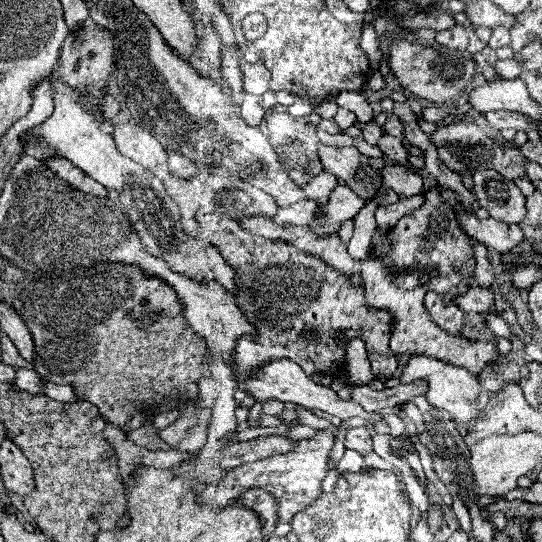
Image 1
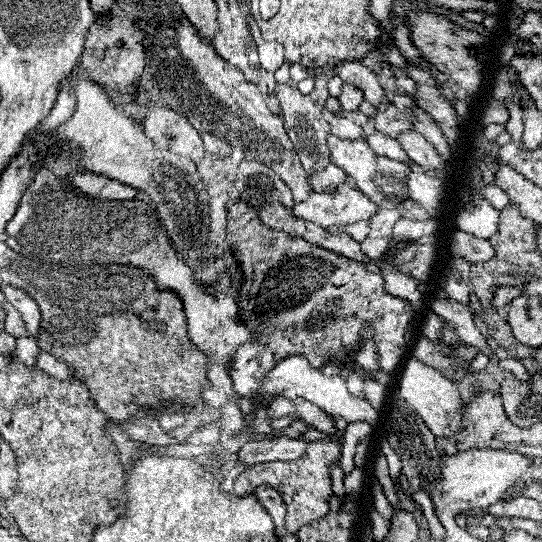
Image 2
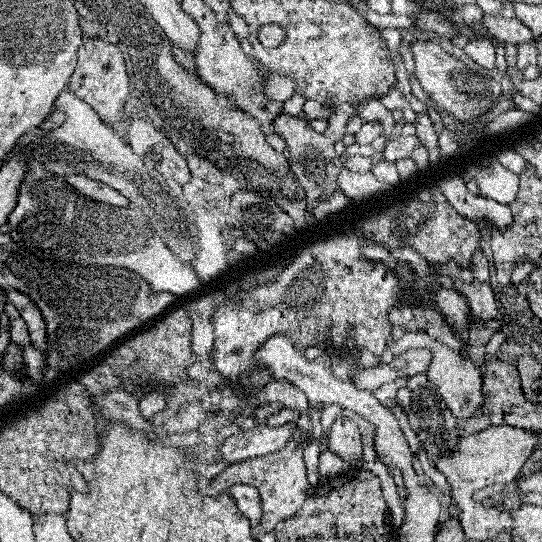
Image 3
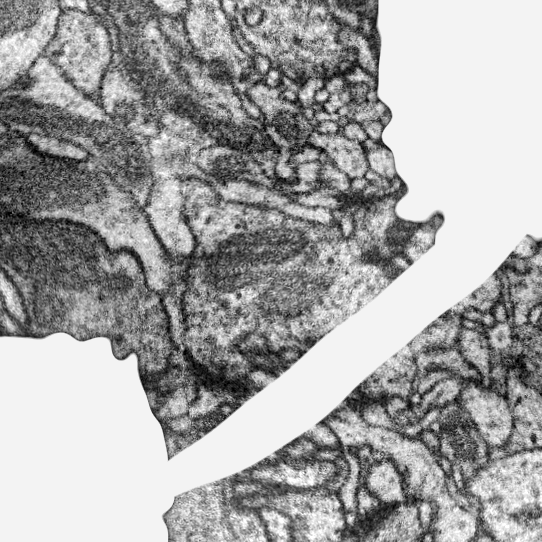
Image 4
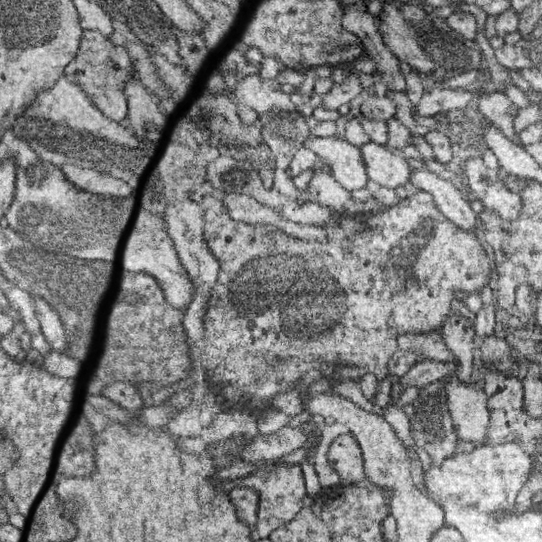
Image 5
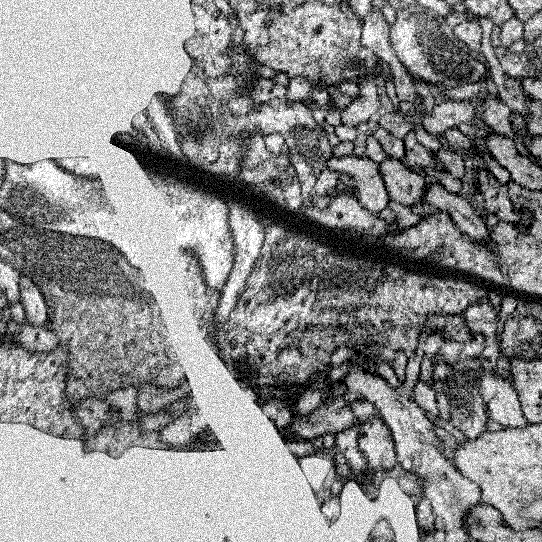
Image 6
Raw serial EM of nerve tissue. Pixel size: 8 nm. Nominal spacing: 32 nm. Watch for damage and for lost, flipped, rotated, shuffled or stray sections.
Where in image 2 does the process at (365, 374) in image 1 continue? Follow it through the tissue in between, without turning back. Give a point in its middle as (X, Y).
(367, 360)

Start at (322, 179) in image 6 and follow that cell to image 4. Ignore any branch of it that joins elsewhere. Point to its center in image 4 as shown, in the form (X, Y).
(309, 154)

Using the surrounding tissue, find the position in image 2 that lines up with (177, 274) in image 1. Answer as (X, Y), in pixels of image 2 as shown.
(192, 284)

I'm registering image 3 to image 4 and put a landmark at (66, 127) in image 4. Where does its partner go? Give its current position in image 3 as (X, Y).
(101, 170)

